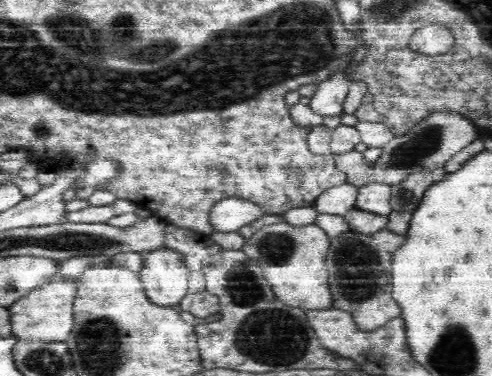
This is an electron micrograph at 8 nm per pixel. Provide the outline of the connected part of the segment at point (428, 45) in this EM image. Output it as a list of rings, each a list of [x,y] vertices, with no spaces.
[[[431,22],[415,30],[408,39],[408,50],[424,56],[438,56],[454,47],[454,31],[446,24]]]

